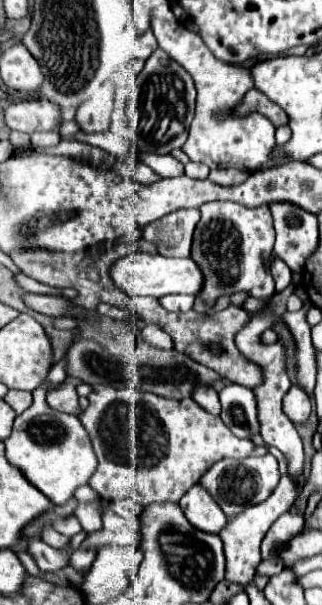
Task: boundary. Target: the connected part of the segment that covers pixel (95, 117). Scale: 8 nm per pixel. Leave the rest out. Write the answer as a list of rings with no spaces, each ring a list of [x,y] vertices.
[[[92,96],[78,108],[76,122],[78,122],[80,130],[84,130],[88,134],[106,132],[108,124],[110,124],[110,112],[112,112],[110,102],[104,102],[100,96]]]

